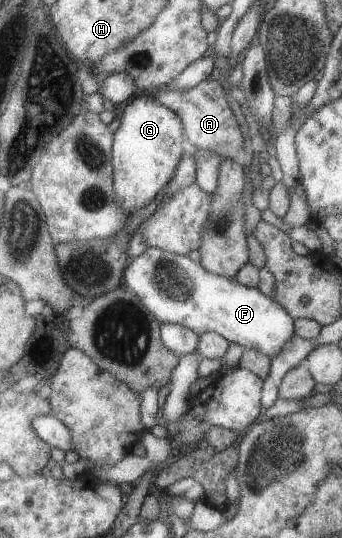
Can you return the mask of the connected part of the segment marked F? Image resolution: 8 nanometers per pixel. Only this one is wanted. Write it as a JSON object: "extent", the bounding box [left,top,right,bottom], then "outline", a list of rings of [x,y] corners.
{"extent":[122,247,294,359],"outline":[[[146,247],[142,254],[128,261],[122,283],[134,292],[143,307],[154,315],[158,324],[180,324],[198,334],[212,332],[228,343],[236,343],[243,349],[255,350],[268,359],[276,357],[293,338],[294,319],[282,309],[282,306],[270,297],[263,296],[256,287],[246,287],[234,278],[228,279],[207,272],[202,268],[201,262],[196,263],[188,256],[168,253],[156,247]]]}

